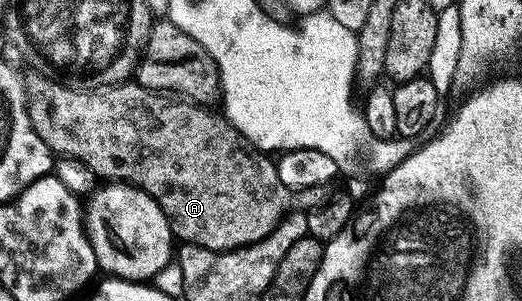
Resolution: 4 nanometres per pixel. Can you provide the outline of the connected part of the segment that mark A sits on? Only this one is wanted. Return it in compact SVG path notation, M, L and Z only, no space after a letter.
M26 73L23 81L25 84L25 107L29 110L31 124L43 140L43 144L47 144L54 155L78 158L80 162L85 162L87 168L91 168L91 172L98 179L116 180L130 186L137 186L143 192L147 192L147 196L154 198L161 211L167 216L169 227L173 229L174 239L180 240L182 243L190 246L202 246L208 250L238 250L240 246L249 246L252 242L266 238L290 210L310 210L323 204L327 197L327 190L324 186L311 186L294 191L287 188L287 184L283 184L283 180L279 180L277 163L268 153L258 150L255 146L250 146L248 140L229 123L228 118L220 113L212 114L214 112L212 109L200 104L194 104L188 100L170 100L164 93L143 88L135 80L121 82L118 86L101 86L98 90L74 88L69 84L64 86L63 83L56 82L53 78L44 78L41 74Z

